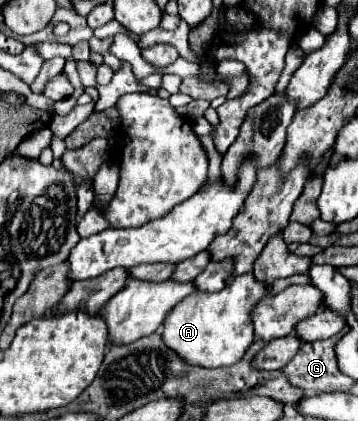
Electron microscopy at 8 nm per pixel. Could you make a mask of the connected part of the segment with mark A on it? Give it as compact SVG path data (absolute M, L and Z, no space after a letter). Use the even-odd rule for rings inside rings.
M253 273L237 275L225 289L217 293L197 291L177 303L163 325L163 341L191 365L225 367L243 359L253 343L253 309L269 293L269 285L257 281Z

